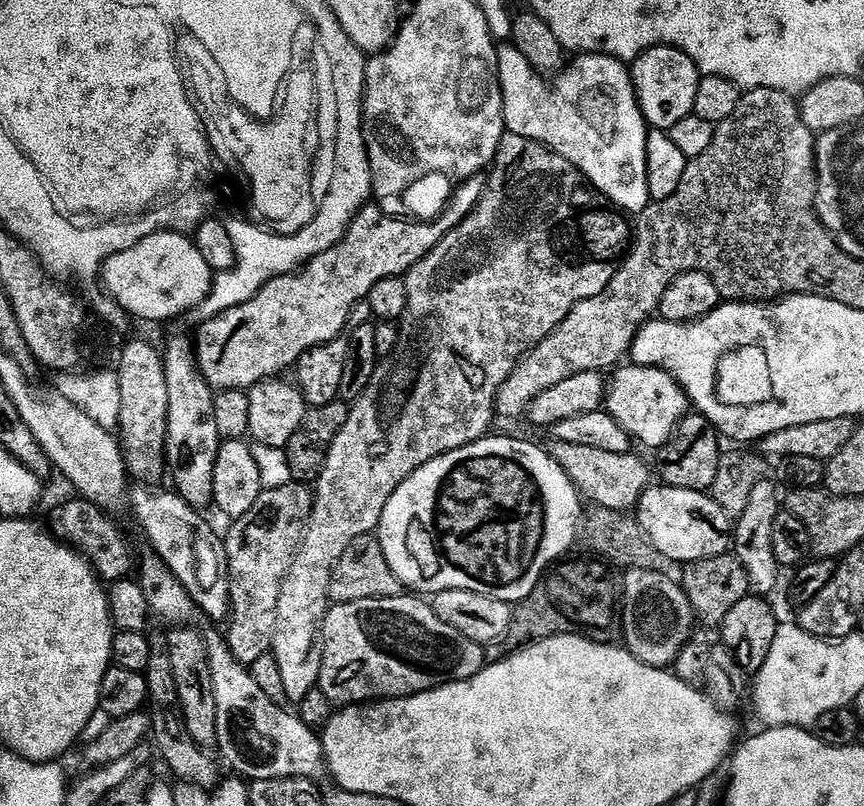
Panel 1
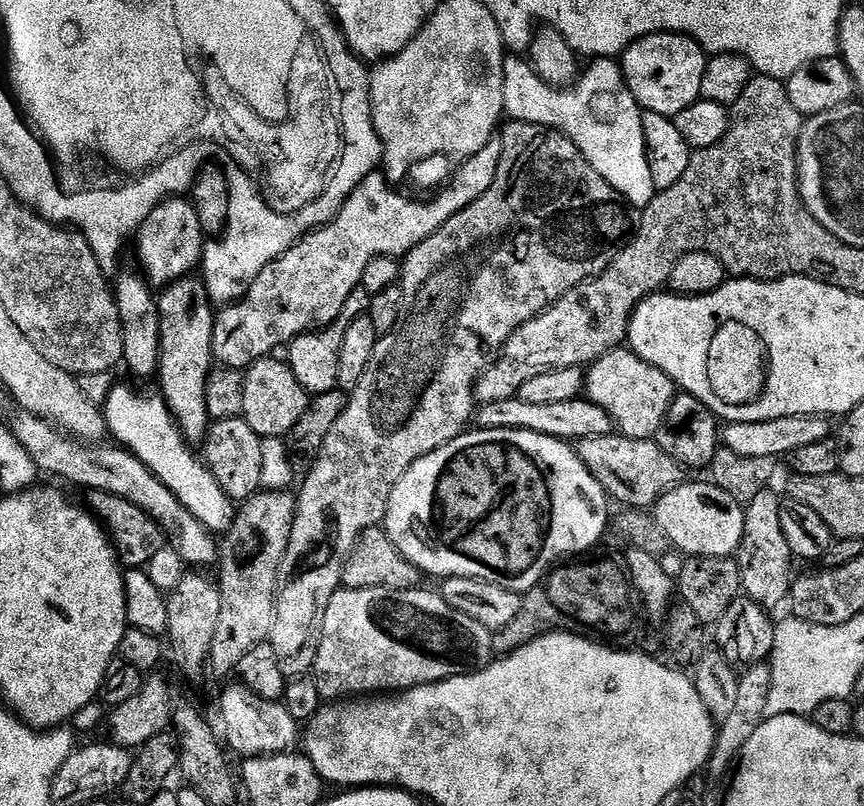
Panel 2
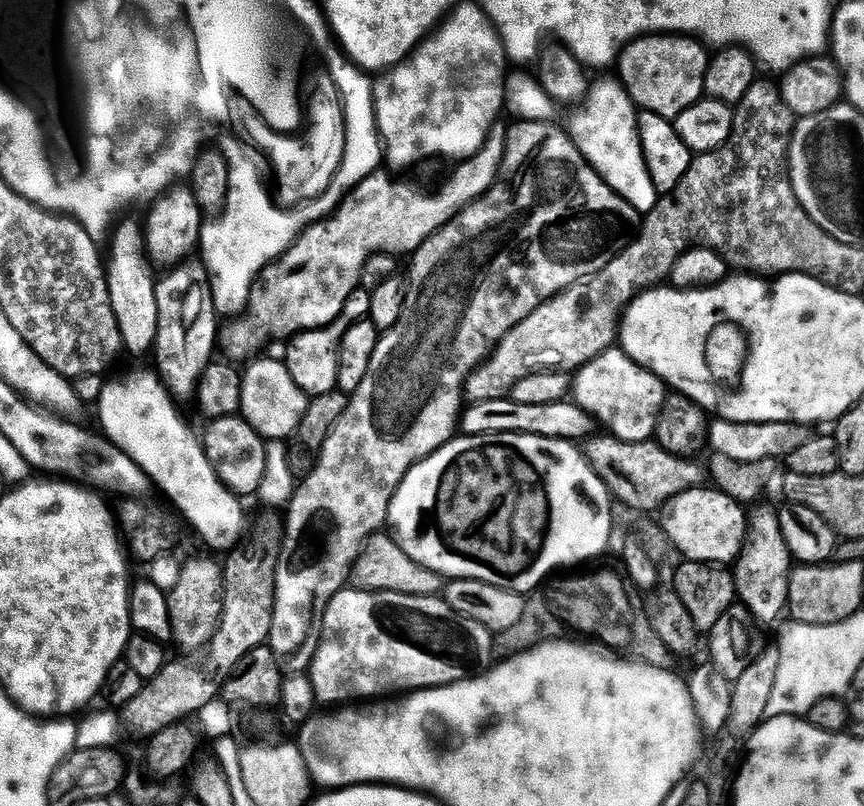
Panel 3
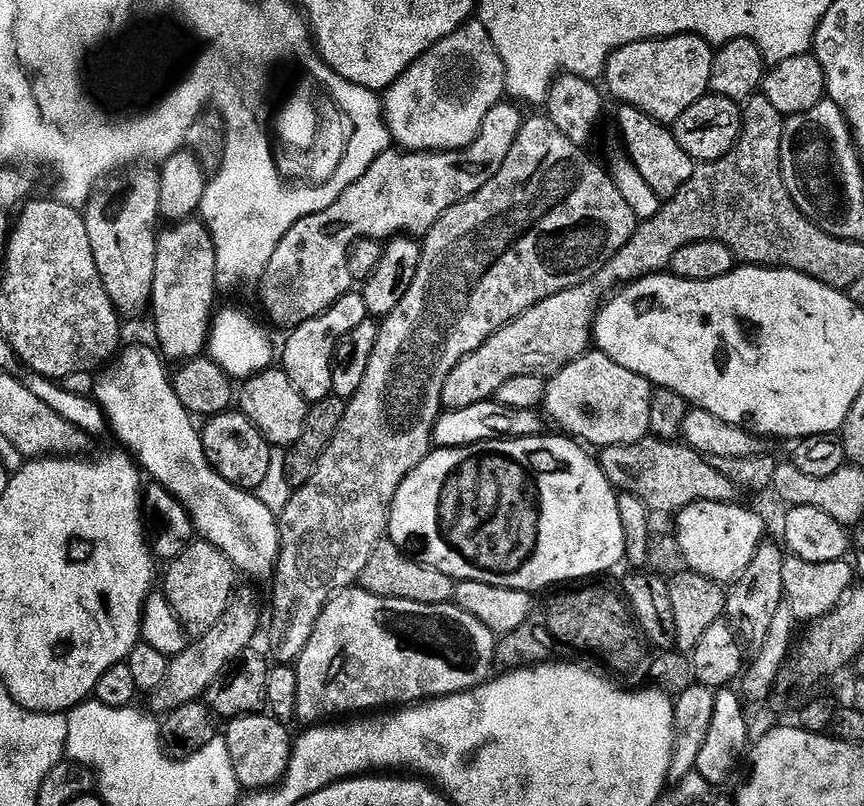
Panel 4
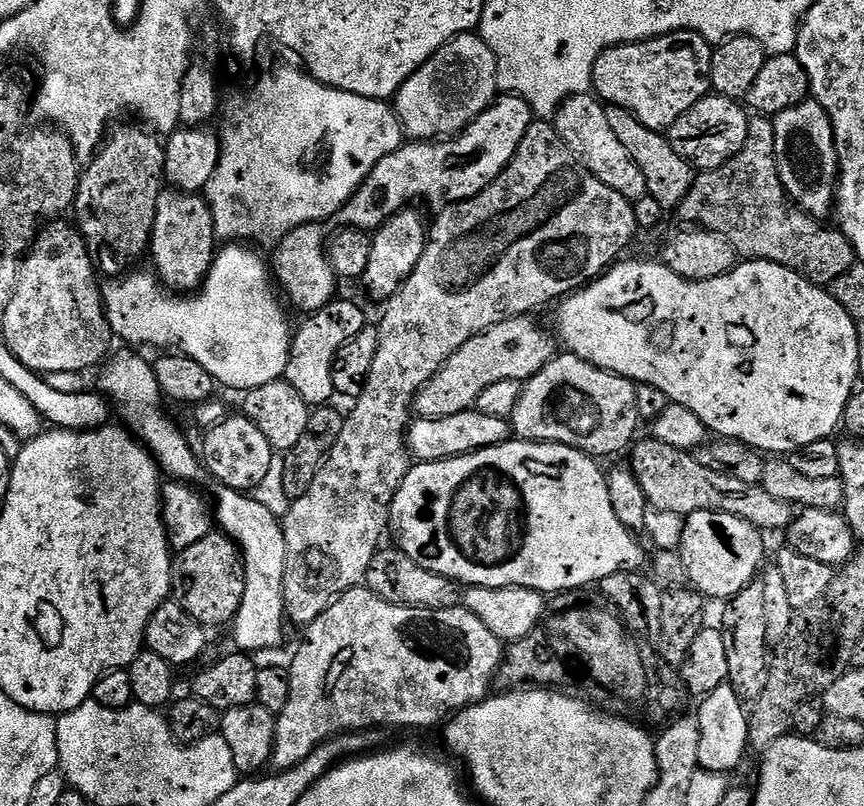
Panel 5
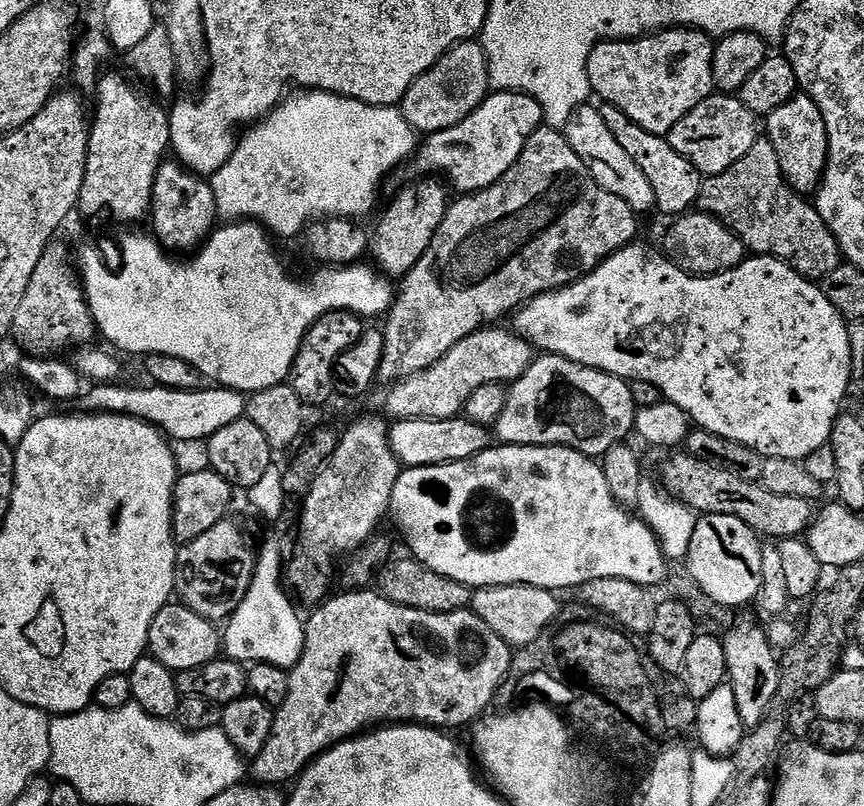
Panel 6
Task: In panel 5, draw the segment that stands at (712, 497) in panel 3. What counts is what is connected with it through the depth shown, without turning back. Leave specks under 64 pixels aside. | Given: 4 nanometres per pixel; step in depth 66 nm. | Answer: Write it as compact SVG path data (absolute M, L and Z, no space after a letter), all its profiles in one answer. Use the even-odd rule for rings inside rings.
M698 510L687 516L678 551L685 563L691 587L705 597L713 596L721 602L737 596L747 584L757 579L765 563L763 538L761 529L734 514Z

